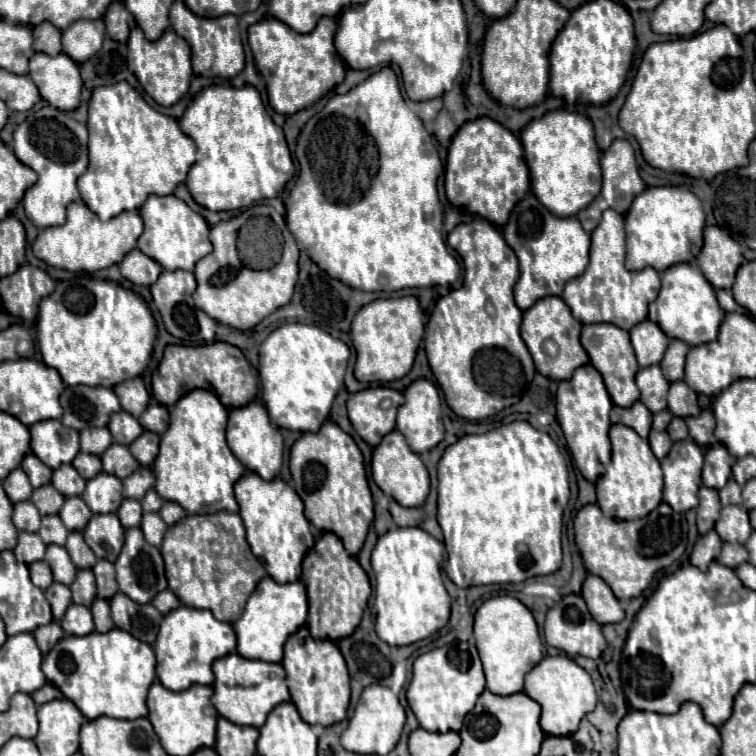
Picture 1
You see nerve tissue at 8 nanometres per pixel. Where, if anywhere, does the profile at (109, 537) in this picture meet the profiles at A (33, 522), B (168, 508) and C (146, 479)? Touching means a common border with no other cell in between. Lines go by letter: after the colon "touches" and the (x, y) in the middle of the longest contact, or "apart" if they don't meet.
A: apart
B: apart
C: apart

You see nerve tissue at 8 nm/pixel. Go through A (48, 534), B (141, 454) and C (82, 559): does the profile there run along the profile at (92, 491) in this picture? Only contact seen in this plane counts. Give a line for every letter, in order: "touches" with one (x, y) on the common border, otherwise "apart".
A: apart
B: apart
C: apart

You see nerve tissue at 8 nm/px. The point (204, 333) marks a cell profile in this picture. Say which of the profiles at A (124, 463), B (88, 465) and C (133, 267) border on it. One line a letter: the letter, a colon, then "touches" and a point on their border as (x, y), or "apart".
A: apart
B: apart
C: touches (157, 278)

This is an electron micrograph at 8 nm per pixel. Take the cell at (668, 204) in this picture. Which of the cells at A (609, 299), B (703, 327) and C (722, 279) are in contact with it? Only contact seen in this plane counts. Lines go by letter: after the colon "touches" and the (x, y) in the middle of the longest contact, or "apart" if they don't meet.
A: touches (625, 253)
B: touches (678, 262)
C: touches (701, 244)

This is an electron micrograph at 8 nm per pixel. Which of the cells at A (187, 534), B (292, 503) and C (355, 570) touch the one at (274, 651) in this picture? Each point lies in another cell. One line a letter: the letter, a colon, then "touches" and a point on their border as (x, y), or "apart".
A: touches (248, 599)
B: touches (281, 582)
C: touches (307, 600)

